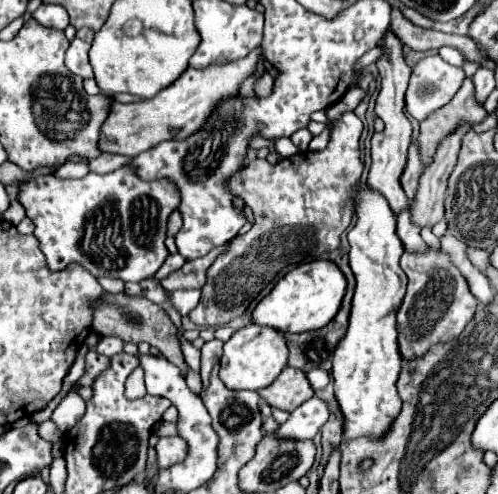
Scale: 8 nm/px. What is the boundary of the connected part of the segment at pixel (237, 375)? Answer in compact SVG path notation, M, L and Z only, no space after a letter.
M250 323L244 329L238 329L230 341L224 345L224 357L220 367L220 377L228 389L252 389L258 391L270 385L288 363L288 347L282 333L272 327L262 327Z

